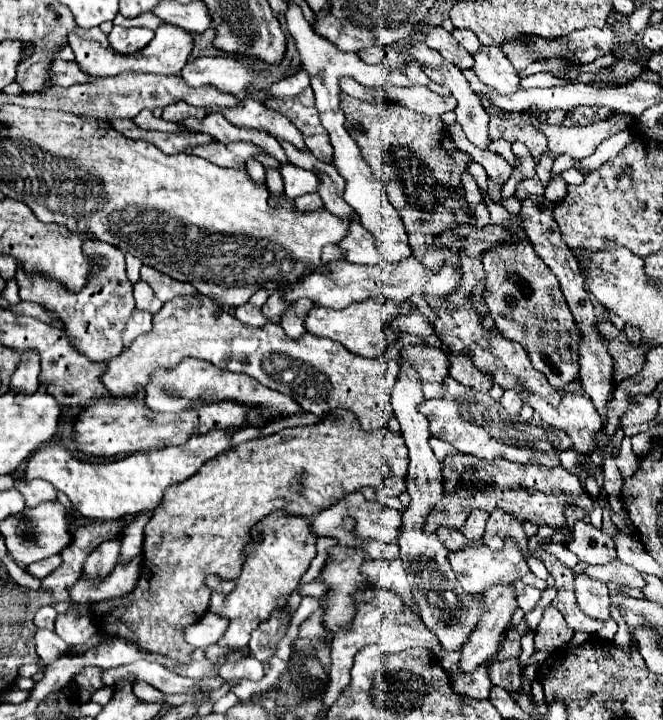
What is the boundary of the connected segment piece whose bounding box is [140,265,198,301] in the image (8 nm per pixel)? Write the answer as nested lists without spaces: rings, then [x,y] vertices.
[[[142,267],[140,271],[140,277],[150,283],[150,287],[154,289],[154,295],[160,299],[160,301],[170,301],[178,295],[198,295],[198,291],[194,291],[188,283],[178,283],[176,279],[170,279],[168,275],[152,269],[152,267]]]

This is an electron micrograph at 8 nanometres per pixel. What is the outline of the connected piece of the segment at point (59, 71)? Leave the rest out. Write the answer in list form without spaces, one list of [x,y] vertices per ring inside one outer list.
[[[56,59],[52,63],[54,67],[50,67],[50,79],[54,85],[60,87],[70,87],[70,85],[78,85],[78,83],[90,83],[92,79],[78,67],[76,61],[62,61]]]

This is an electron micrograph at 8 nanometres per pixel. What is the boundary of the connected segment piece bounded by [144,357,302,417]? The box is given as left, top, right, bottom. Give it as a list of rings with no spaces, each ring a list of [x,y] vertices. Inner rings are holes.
[[[194,357],[182,359],[172,369],[154,371],[152,381],[146,385],[144,403],[152,411],[180,411],[180,409],[188,407],[194,399],[202,399],[202,401],[234,399],[234,401],[240,401],[240,403],[246,403],[246,405],[262,405],[262,407],[270,409],[276,417],[288,417],[288,415],[302,411],[300,405],[292,397],[282,395],[282,393],[278,393],[270,387],[264,387],[262,383],[252,379],[250,375],[224,371],[224,369],[214,367],[212,363],[206,363],[204,359],[194,359]]]

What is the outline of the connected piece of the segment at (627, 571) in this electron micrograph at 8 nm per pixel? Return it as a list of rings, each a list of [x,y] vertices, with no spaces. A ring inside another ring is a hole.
[[[618,559],[610,561],[610,563],[606,563],[606,565],[590,565],[590,567],[586,569],[586,575],[594,577],[594,579],[600,579],[600,581],[604,581],[604,583],[614,581],[614,583],[620,583],[620,585],[626,585],[626,587],[644,589],[642,573],[636,571],[636,569],[630,567],[630,565],[620,563]]]

